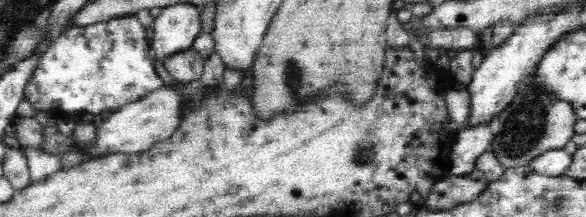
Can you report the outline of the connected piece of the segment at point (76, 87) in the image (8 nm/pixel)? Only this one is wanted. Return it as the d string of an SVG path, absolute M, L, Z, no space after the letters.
M125 16L88 24L52 42L25 84L24 97L36 111L45 111L51 121L54 110L66 115L114 113L163 86L150 55L145 28L137 18Z

